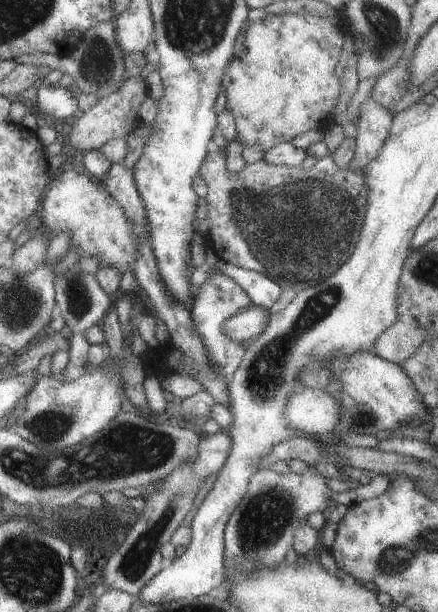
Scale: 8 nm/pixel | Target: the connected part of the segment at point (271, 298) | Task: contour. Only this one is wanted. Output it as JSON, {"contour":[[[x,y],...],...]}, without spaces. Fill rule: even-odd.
{"contour":[[[209,260],[209,264],[221,268],[223,276],[231,278],[233,284],[239,284],[239,288],[249,296],[251,306],[259,306],[263,310],[269,310],[283,292],[283,288],[277,282],[269,280],[267,276],[263,276],[255,270],[243,270],[243,268],[225,264],[225,262],[221,264],[217,260]]]}

